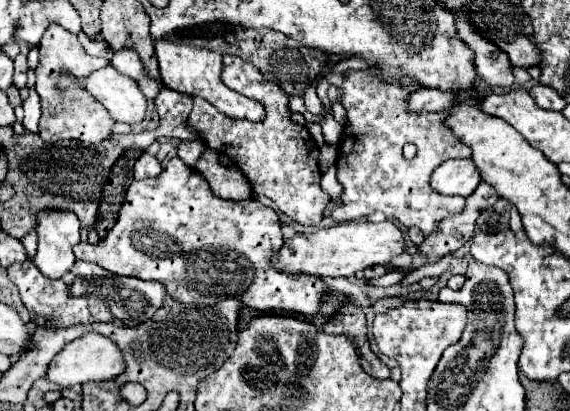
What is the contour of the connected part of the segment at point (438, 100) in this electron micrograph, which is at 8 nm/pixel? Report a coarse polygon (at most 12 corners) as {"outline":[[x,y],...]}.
{"outline":[[415,90],[407,108],[441,112],[453,102],[451,92]]}

